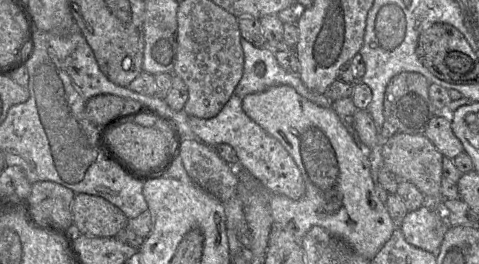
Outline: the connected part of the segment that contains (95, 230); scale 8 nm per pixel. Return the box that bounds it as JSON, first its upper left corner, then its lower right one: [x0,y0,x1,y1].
[72,194,128,237]

